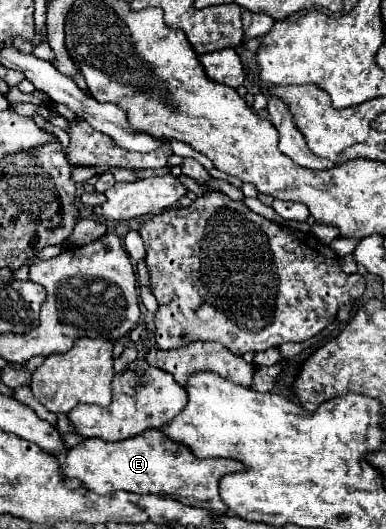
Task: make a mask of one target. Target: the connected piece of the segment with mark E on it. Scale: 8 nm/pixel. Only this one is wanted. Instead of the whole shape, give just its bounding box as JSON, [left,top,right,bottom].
[61,429,245,513]

